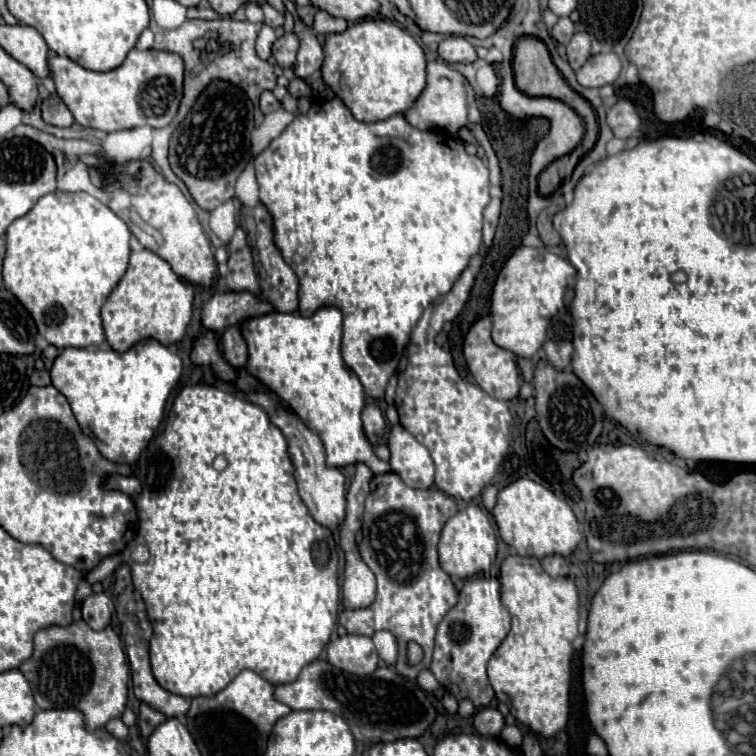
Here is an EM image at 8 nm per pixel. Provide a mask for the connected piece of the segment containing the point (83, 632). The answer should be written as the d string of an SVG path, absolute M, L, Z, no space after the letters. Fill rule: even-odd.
M80 620L68 626L38 630L34 636L34 654L22 662L20 672L30 682L38 708L78 708L90 732L124 714L130 670L122 642L110 626L96 632Z

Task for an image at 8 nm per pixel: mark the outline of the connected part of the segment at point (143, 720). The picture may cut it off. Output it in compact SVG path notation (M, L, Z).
M140 704L140 714L138 714L138 728L140 728L140 732L142 732L142 738L146 740L150 734L152 734L152 730L158 726L158 724L162 724L166 720L166 716L162 714L162 712L158 712L158 710L154 710L154 708L150 708L148 704Z

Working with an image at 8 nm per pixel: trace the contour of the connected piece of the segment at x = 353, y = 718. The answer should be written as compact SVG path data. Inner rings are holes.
M318 658L310 664L306 664L294 682L278 684L274 688L274 698L278 702L290 706L292 710L328 710L328 712L342 716L348 722L356 740L368 738L368 740L378 740L378 742L394 742L400 738L418 738L420 734L424 734L428 730L428 726L436 718L436 710L434 710L432 702L428 700L426 692L416 682L402 678L394 668L388 668L388 666L376 668L368 676L354 676L350 672L340 672L328 660Z

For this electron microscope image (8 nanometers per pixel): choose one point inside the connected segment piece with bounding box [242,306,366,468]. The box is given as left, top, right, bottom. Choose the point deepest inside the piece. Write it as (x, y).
(298, 358)

